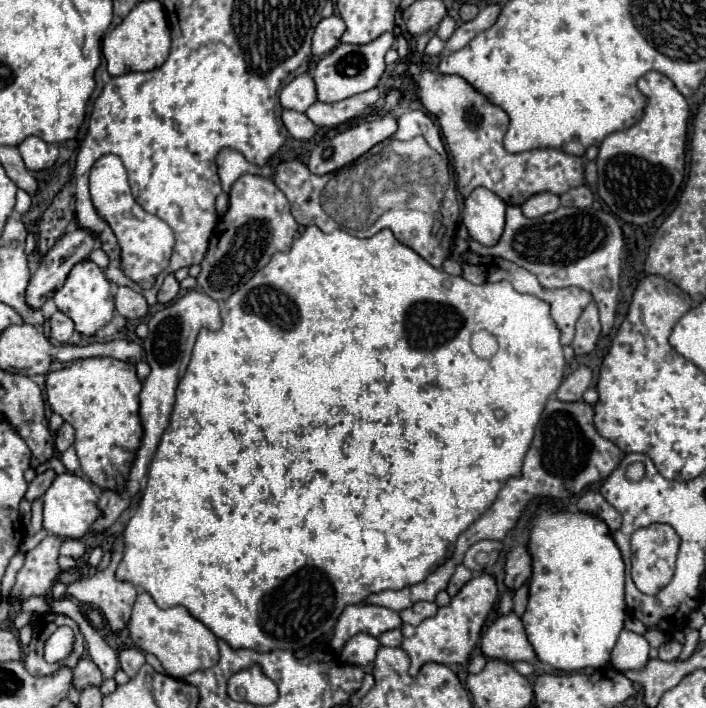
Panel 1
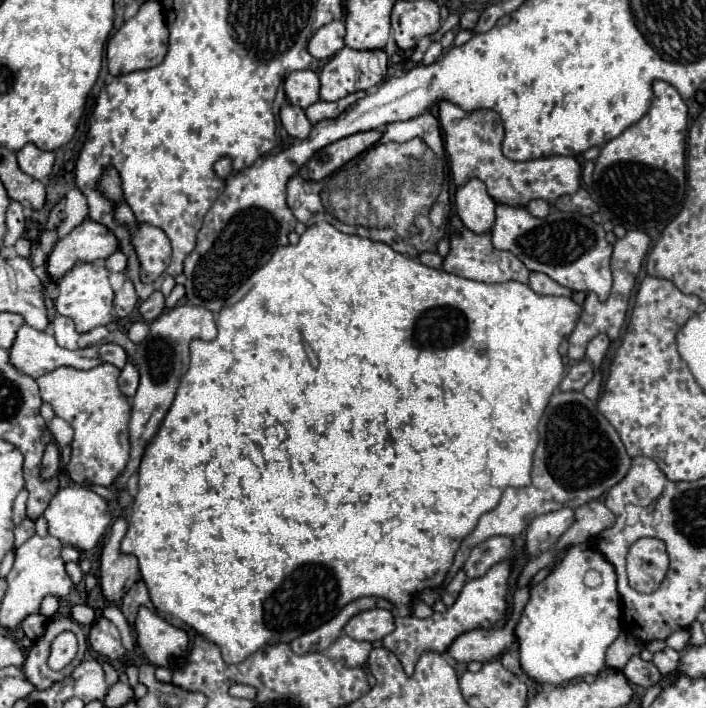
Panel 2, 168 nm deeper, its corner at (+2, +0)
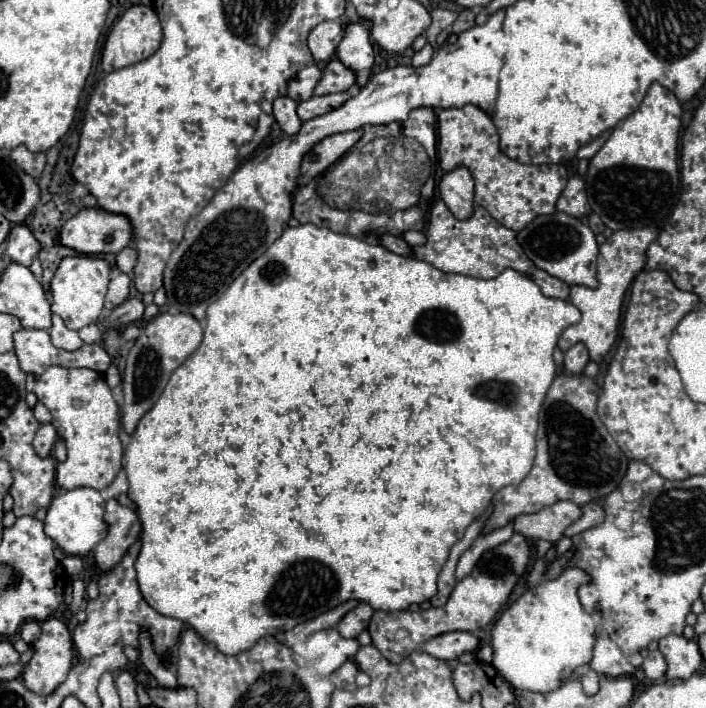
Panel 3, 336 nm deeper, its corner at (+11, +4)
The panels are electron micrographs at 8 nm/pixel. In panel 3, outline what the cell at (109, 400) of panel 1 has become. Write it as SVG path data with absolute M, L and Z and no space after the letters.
M49 366L41 376L27 374L27 390L35 392L39 402L43 402L51 416L53 416L53 426L57 428L57 434L65 440L67 446L67 460L63 464L57 464L57 484L65 490L73 490L79 486L89 486L95 490L107 488L117 472L121 470L121 460L123 460L123 446L119 442L119 408L117 402L113 400L111 388L103 380L101 374L89 370L89 368L61 368L61 366Z

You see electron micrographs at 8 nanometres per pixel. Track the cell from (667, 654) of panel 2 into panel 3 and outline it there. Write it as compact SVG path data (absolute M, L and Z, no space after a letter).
M649 650L649 654L645 656L645 662L643 662L643 672L645 672L645 676L649 678L649 680L653 680L653 682L657 682L657 680L661 680L663 676L665 676L665 672L667 672L667 664L665 664L665 658L661 656L661 652L659 650Z

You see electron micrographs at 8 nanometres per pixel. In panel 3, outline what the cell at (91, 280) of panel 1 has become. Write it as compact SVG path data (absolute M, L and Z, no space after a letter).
M77 255L67 256L61 260L53 280L51 280L51 294L53 314L59 314L65 320L65 326L71 330L81 330L83 326L95 324L103 312L103 300L109 284L111 266L107 260L96 256Z

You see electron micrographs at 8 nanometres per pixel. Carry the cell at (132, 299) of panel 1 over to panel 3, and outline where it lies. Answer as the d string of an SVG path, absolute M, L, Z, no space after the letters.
M119 274L109 282L109 290L105 296L105 308L113 310L117 308L121 302L127 300L129 296L129 286L131 286L131 278L127 274Z

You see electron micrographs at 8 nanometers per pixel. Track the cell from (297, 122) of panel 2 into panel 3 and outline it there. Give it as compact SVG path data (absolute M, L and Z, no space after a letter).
M281 96L273 102L273 114L275 114L275 120L279 122L281 130L287 132L289 136L291 134L297 134L299 128L301 128L301 120L297 116L297 102L291 100L289 96Z

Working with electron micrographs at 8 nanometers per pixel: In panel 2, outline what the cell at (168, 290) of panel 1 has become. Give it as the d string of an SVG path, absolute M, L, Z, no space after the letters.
M156 290L148 300L144 300L142 304L140 304L140 314L144 316L144 320L146 322L150 322L150 320L156 320L162 312L164 312L164 294L160 292L160 290Z

